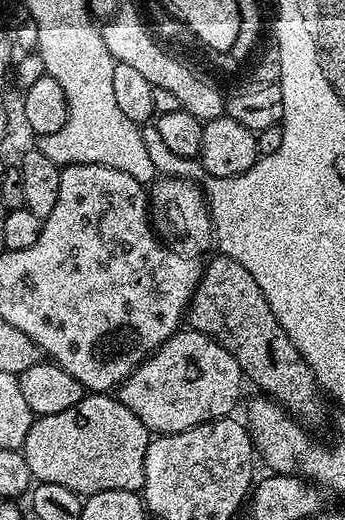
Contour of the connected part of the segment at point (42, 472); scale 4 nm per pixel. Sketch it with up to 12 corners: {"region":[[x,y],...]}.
{"region":[[88,392],[36,417],[21,452],[36,482],[139,493],[150,429]]}

